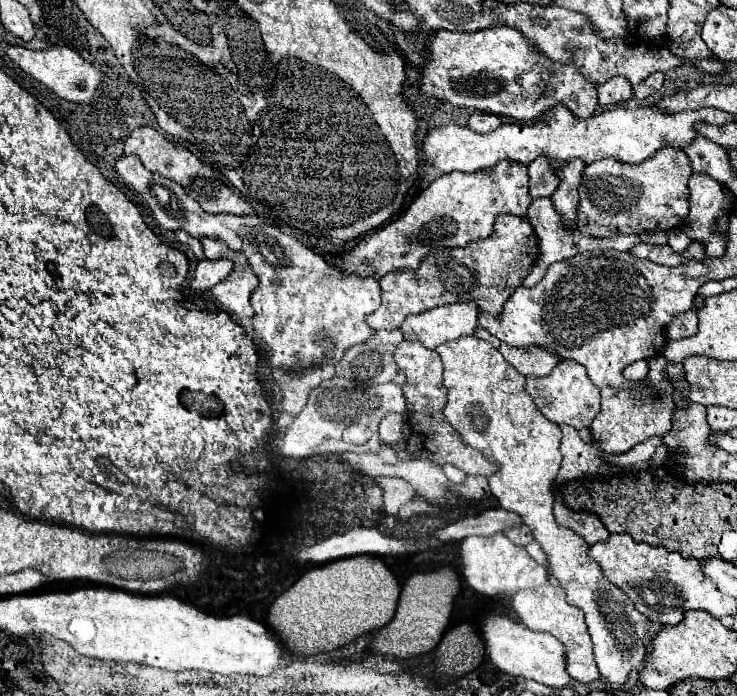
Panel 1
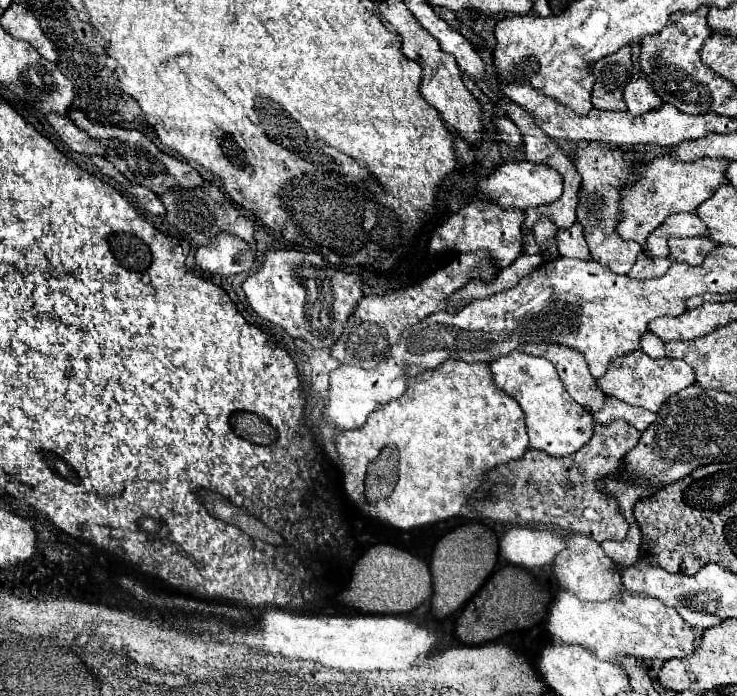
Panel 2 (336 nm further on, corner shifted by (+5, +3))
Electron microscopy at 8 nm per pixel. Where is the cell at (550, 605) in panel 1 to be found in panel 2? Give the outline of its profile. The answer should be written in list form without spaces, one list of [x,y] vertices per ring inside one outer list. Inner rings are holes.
[[[624,588],[622,596],[622,602],[580,602],[572,592],[556,590],[546,618],[546,630],[550,638],[564,644],[584,646],[600,660],[612,660],[618,654],[656,660],[684,658],[690,654],[694,648],[692,628],[678,616],[674,608],[664,606],[656,598],[628,596]]]

